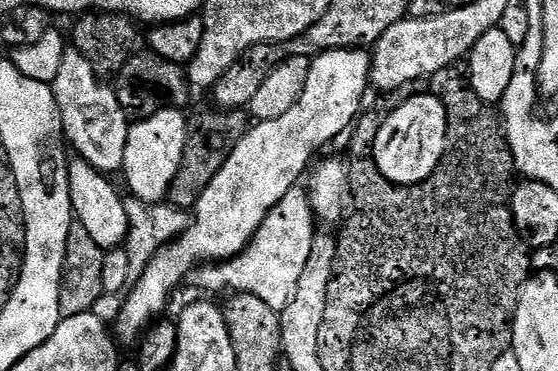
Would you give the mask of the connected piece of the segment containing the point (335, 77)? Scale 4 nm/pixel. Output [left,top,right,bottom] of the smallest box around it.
[115,49,371,344]

